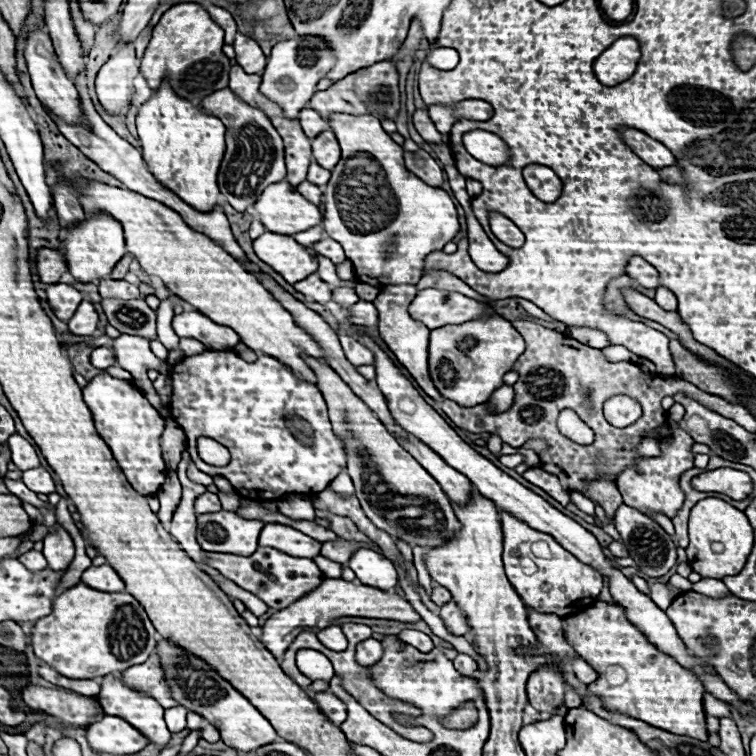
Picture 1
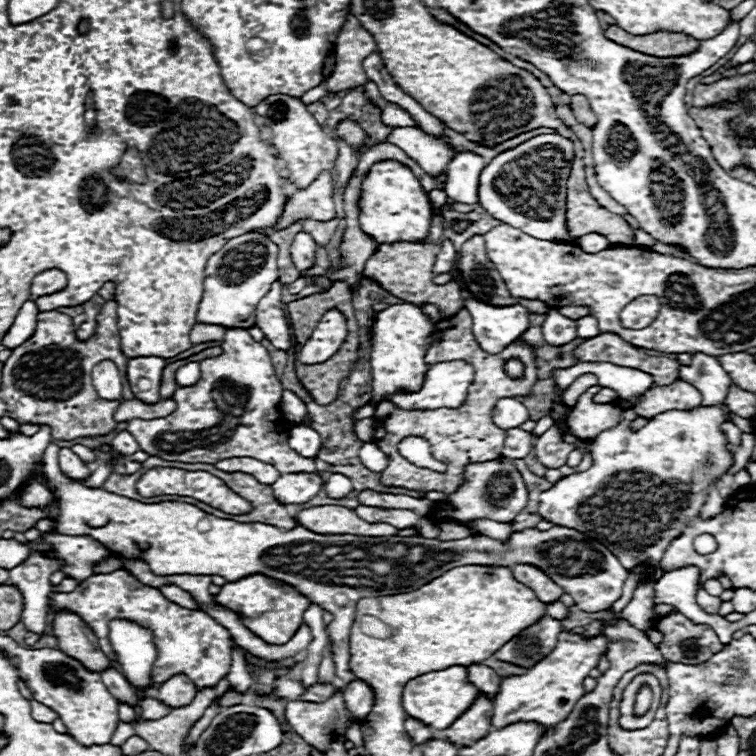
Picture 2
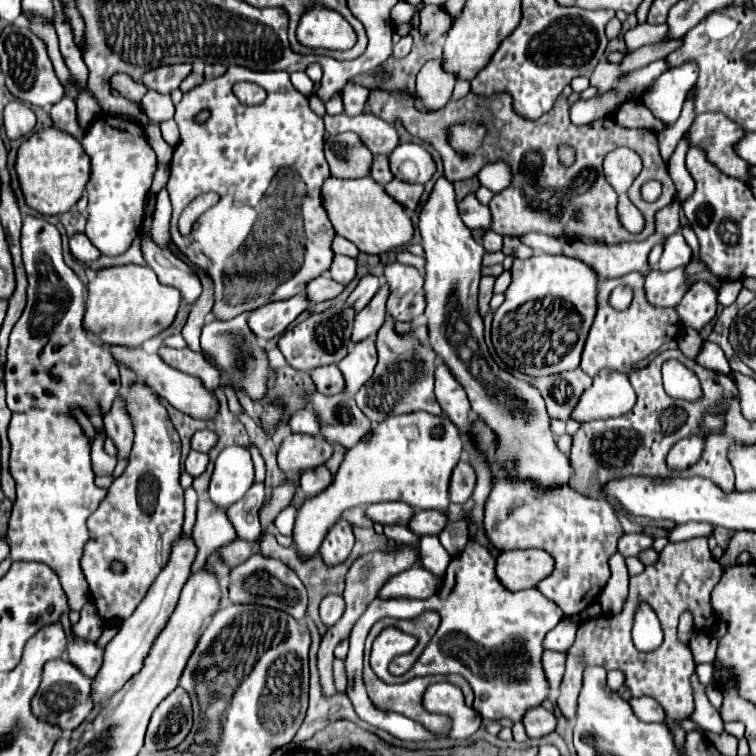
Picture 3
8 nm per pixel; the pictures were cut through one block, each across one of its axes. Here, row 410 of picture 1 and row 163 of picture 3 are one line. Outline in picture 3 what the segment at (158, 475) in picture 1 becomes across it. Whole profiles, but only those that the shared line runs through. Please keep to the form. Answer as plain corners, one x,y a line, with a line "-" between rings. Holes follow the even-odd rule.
100,114
82,138
86,154
92,158
92,174
86,184
88,222
86,236
106,256
124,254
140,234
144,222
144,200
156,172
156,154
150,148
144,128
136,120

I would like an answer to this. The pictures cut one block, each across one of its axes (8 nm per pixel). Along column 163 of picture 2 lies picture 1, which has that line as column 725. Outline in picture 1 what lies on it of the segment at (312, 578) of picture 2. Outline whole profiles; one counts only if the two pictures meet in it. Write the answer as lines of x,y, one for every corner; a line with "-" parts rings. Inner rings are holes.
720,498
700,500
690,512
690,546
686,548
690,566
704,578
720,578
738,574
752,550
752,526
746,514

